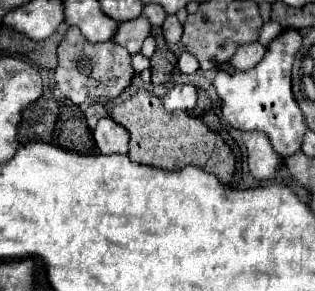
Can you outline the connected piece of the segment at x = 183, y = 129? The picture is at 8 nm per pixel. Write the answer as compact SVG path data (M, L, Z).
M138 91L128 101L118 103L112 107L110 117L120 123L130 133L130 151L128 157L134 163L164 167L164 169L182 169L186 165L206 167L208 173L214 173L222 183L230 183L234 173L234 153L222 141L220 135L210 131L198 117L190 115L188 111L166 111L162 101L148 93Z

